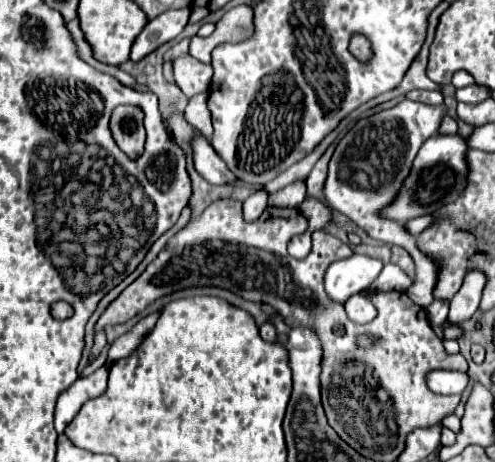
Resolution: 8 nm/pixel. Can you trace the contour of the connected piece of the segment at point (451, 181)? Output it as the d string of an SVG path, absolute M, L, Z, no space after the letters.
M455 133L455 135L435 135L423 143L419 149L413 169L403 183L403 189L393 205L389 205L383 215L391 217L395 221L407 221L413 217L429 215L439 211L441 207L457 201L457 197L465 191L467 187L467 175L469 175L469 165L467 165L467 141Z

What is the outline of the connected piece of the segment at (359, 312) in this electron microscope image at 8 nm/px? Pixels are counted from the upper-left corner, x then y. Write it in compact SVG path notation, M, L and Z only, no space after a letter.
M361 293L349 297L349 301L345 303L345 311L347 311L349 319L353 323L359 323L359 325L365 325L365 323L369 323L377 317L375 307L371 305L371 301L367 301L367 297L363 297Z

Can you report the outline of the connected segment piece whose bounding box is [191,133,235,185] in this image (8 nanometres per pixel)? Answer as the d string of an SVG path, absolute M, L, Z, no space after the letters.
M201 133L193 135L191 149L193 149L195 169L199 171L199 175L205 181L209 181L213 185L225 185L225 183L235 181L235 175L227 169L227 165L223 165L223 161L215 153L215 149L209 145L209 141Z

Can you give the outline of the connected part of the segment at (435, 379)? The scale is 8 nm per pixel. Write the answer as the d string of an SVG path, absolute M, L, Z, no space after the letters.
M435 371L427 375L427 385L431 385L433 393L455 395L465 391L465 387L469 385L469 377L461 377L461 373L455 371Z

